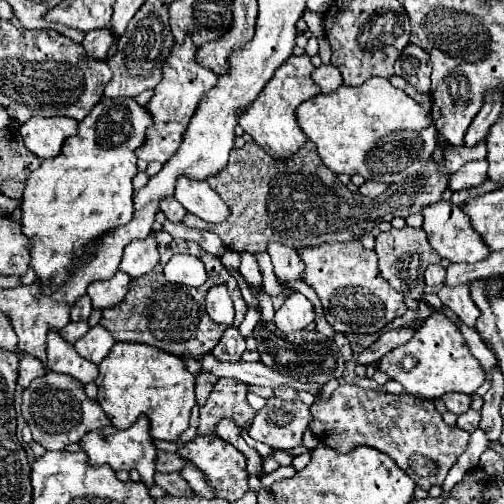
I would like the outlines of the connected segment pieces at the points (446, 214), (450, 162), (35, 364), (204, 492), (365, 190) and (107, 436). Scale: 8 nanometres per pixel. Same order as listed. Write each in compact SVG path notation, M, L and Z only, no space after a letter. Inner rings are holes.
M440 200L436 204L428 204L422 208L422 216L424 216L422 228L426 230L432 248L442 258L448 258L450 262L468 262L468 264L474 264L482 258L488 258L490 250L484 246L484 240L480 238L480 234L474 232L470 218L466 214L462 214L462 210L458 206L454 206L452 202Z
M438 138L436 144L440 144L444 148L444 158L446 158L446 170L448 174L454 174L462 164L470 162L470 160L482 160L486 158L486 144L480 142L478 146L474 148L468 148L468 146L450 146L450 144L442 144L442 140Z
M20 354L20 376L18 376L18 384L22 388L28 388L30 382L38 376L44 376L44 366L42 362L38 362L38 358L28 356L28 354Z
M188 462L188 466L182 470L182 476L188 480L188 484L192 486L192 490L202 496L202 498L214 498L214 492L210 490L210 486L206 486L206 478L202 478L202 474L198 474L198 470L194 470L194 464Z
M366 180L366 182L360 186L360 194L362 194L362 196L368 196L368 198L376 198L376 196L380 196L386 188L388 188L388 184L374 182L374 180Z
M140 416L130 428L126 430L118 430L114 426L106 426L102 430L94 430L90 434L86 434L86 438L82 438L82 450L86 452L86 456L90 458L90 464L92 466L102 466L102 464L108 464L110 468L118 472L125 470L125 466L128 468L136 468L144 480L146 486L152 486L152 476L154 476L154 464L156 464L156 446L154 446L154 440L150 436L150 422L146 416ZM131 462L131 464L128 464Z

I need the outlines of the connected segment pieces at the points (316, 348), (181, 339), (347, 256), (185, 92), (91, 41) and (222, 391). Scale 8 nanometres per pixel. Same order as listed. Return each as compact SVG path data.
M262 320L258 322L258 326L254 328L254 336L258 340L258 352L262 354L262 362L266 366L270 366L272 370L278 370L280 374L290 374L294 378L298 378L300 382L318 382L318 384L326 384L330 380L338 380L342 378L344 372L344 358L336 346L336 342L320 332L290 332L290 334L282 334L280 330L276 330L274 322L264 324Z
M162 246L158 248L158 252L160 252L160 264L150 274L150 278L154 280L148 280L148 274L144 278L132 280L124 300L110 310L102 310L100 326L104 326L114 336L116 342L142 342L176 356L200 360L202 356L210 354L210 350L218 344L228 326L210 320L204 308L206 294L200 294L198 288L184 290L184 294L174 294L174 290L170 290L170 284L166 280L158 280L162 270L160 266L164 266L170 260L172 248Z
M360 240L328 242L322 246L300 248L300 258L306 268L302 280L318 294L324 316L334 332L342 334L372 334L380 332L388 322L402 316L408 308L404 296L396 292L380 274L374 250L366 250Z
M192 40L172 46L172 50L162 66L162 80L154 88L154 96L146 104L146 110L152 116L152 126L146 130L145 142L135 151L139 159L165 164L172 158L180 146L180 140L188 128L190 118L196 112L196 106L198 106L202 94L208 92L216 84L218 76L212 70L208 70L196 62L196 58L194 58L196 50L198 48L192 44Z
M110 26L86 32L86 38L82 42L82 46L86 48L86 54L90 54L94 58L104 58L112 44L116 44L116 36L110 30Z
M220 378L214 390L210 392L206 406L200 408L200 426L196 434L216 434L216 424L224 418L236 422L240 430L250 426L254 410L250 408L246 396L248 390L244 382L238 382L236 378Z

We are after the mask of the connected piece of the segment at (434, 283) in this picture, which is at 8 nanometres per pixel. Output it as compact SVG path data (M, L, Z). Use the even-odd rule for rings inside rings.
M440 264L428 266L428 268L426 268L426 272L424 272L426 286L432 286L432 288L442 286L442 284L444 284L444 278L446 278L446 270L444 270Z

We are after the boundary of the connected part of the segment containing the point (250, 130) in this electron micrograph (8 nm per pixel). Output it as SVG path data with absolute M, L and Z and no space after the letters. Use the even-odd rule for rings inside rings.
M308 54L290 56L286 60L286 66L282 66L282 70L274 74L274 78L264 86L258 98L254 98L254 102L250 102L250 106L238 116L238 124L244 128L244 132L252 136L252 140L274 160L294 156L302 142L306 142L306 134L296 122L296 108L320 92L318 84L310 76L312 72L314 66Z

